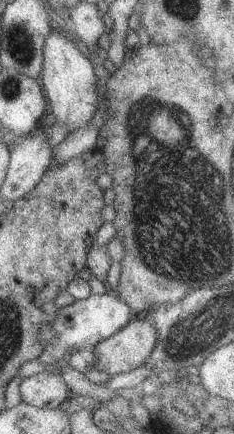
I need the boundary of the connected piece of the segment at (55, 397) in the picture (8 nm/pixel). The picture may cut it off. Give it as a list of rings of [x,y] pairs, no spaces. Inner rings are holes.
[[[43,371],[22,378],[19,383],[19,395],[22,402],[38,409],[54,409],[68,397],[69,390],[60,375]]]

